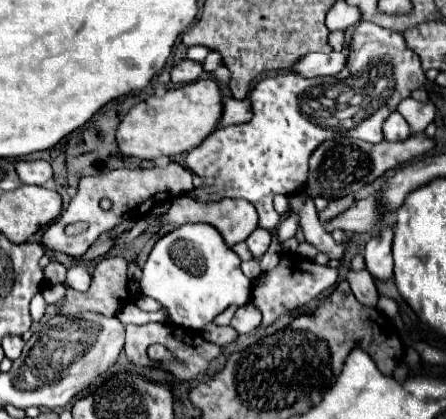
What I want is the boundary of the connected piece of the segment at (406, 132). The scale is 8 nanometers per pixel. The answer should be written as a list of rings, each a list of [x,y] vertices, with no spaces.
[[[393,111],[383,123],[383,133],[387,141],[403,141],[411,135],[411,129],[409,129],[409,123],[403,119],[403,115]]]

